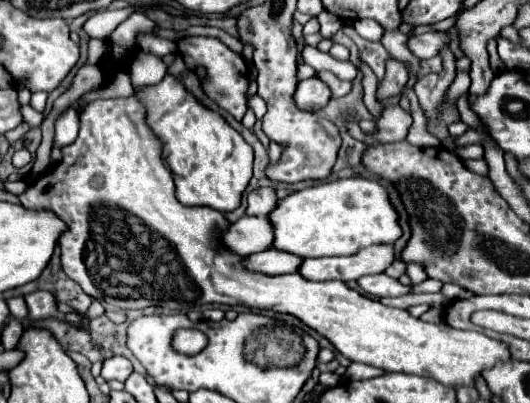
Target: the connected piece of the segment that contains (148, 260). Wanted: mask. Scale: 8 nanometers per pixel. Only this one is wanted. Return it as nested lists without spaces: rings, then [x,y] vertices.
[[[132,93],[130,97],[126,97],[126,99],[100,99],[100,101],[94,101],[94,103],[90,103],[90,105],[86,105],[84,109],[82,109],[82,113],[80,113],[80,133],[78,133],[78,139],[74,141],[74,143],[70,143],[70,145],[66,145],[66,147],[62,147],[60,149],[62,151],[62,159],[54,165],[54,167],[50,167],[50,171],[48,173],[42,173],[34,183],[30,183],[28,185],[28,189],[24,191],[24,193],[20,193],[18,195],[18,199],[20,199],[20,203],[24,205],[24,207],[28,207],[28,209],[50,209],[50,211],[54,211],[62,221],[66,221],[66,225],[68,225],[68,231],[60,237],[60,251],[62,251],[62,269],[64,269],[64,273],[66,275],[70,275],[70,279],[74,279],[90,297],[94,297],[94,299],[98,299],[98,301],[106,301],[106,303],[110,303],[110,305],[114,305],[114,307],[118,307],[118,309],[142,309],[142,307],[150,307],[150,305],[160,305],[160,307],[170,307],[172,311],[186,311],[186,309],[192,309],[192,307],[198,307],[198,305],[206,305],[206,303],[218,303],[218,305],[230,305],[230,307],[234,307],[234,305],[244,305],[244,307],[250,307],[250,309],[260,309],[260,311],[276,311],[276,313],[288,313],[288,315],[294,315],[294,317],[298,317],[300,321],[304,321],[304,325],[308,325],[310,329],[314,329],[316,333],[320,333],[322,337],[326,337],[344,357],[348,357],[350,361],[358,361],[358,363],[366,363],[366,365],[372,365],[372,367],[380,367],[380,369],[384,369],[384,371],[402,371],[402,373],[414,373],[414,375],[420,375],[420,373],[424,373],[424,375],[428,375],[428,377],[432,377],[432,379],[436,379],[436,381],[440,381],[440,383],[444,383],[444,385],[450,385],[450,387],[458,387],[458,385],[474,385],[474,377],[476,375],[480,375],[486,367],[492,367],[498,359],[510,359],[510,353],[506,351],[506,345],[504,343],[498,343],[496,339],[490,339],[490,337],[486,337],[484,333],[478,333],[478,331],[460,331],[460,329],[452,329],[450,325],[446,325],[446,323],[438,323],[438,325],[434,325],[434,323],[424,323],[422,319],[416,319],[416,317],[412,317],[408,311],[404,311],[404,309],[396,309],[396,307],[386,307],[386,305],[382,305],[380,301],[374,301],[374,299],[368,299],[368,297],[364,297],[364,295],[360,295],[358,291],[352,291],[352,289],[348,289],[342,281],[306,281],[300,273],[290,273],[290,275],[276,275],[276,277],[272,277],[272,275],[264,275],[264,273],[260,273],[260,271],[252,271],[252,269],[248,269],[248,267],[244,267],[244,259],[246,257],[242,257],[242,255],[234,255],[232,251],[228,251],[224,245],[222,245],[222,231],[224,231],[224,225],[228,223],[228,227],[230,227],[230,221],[224,217],[224,213],[220,213],[220,211],[216,211],[216,209],[210,209],[210,207],[186,207],[186,205],[182,205],[178,199],[176,199],[176,195],[174,195],[174,181],[172,181],[172,173],[166,169],[166,165],[164,165],[164,161],[162,161],[162,143],[160,143],[160,139],[154,135],[154,131],[148,127],[148,123],[146,123],[146,109],[144,109],[144,105],[140,103],[140,99]]]

